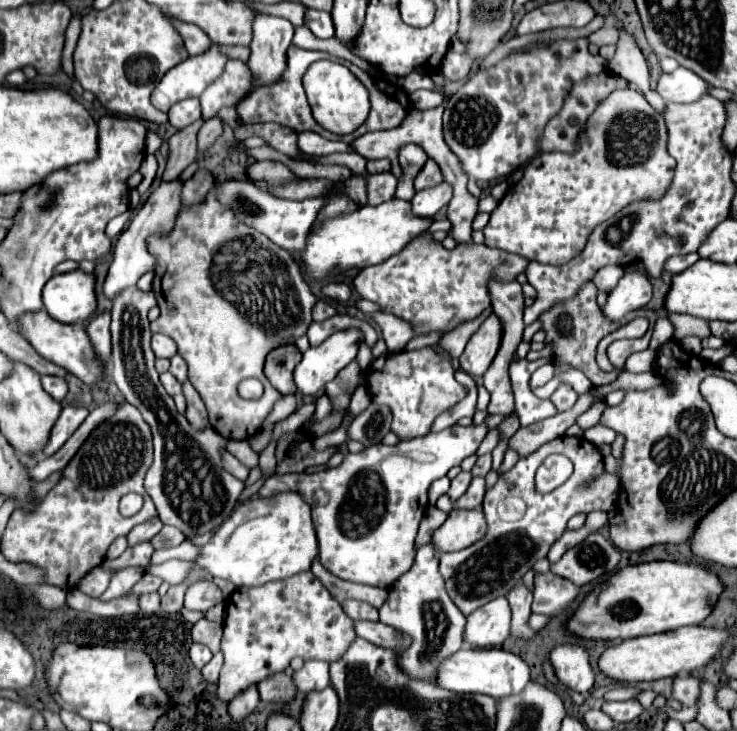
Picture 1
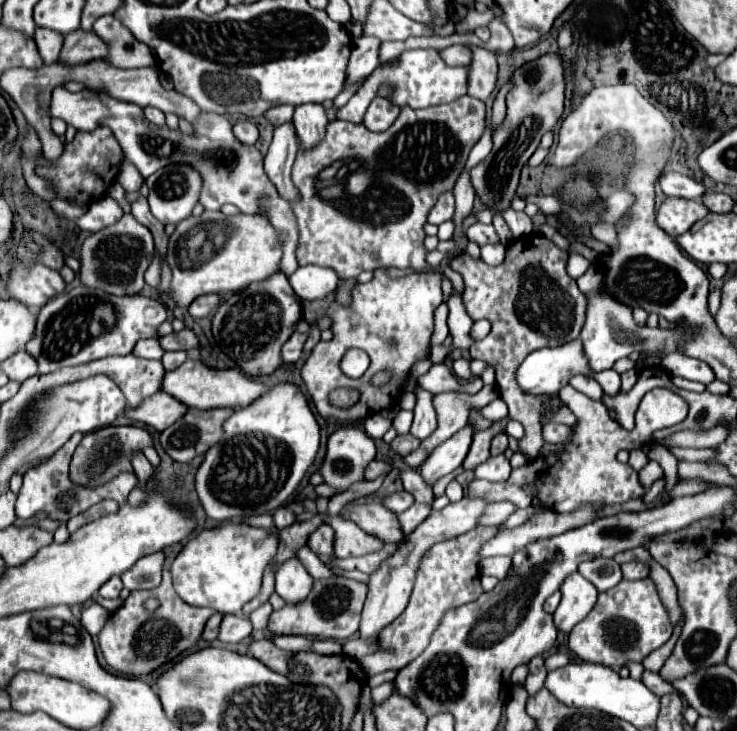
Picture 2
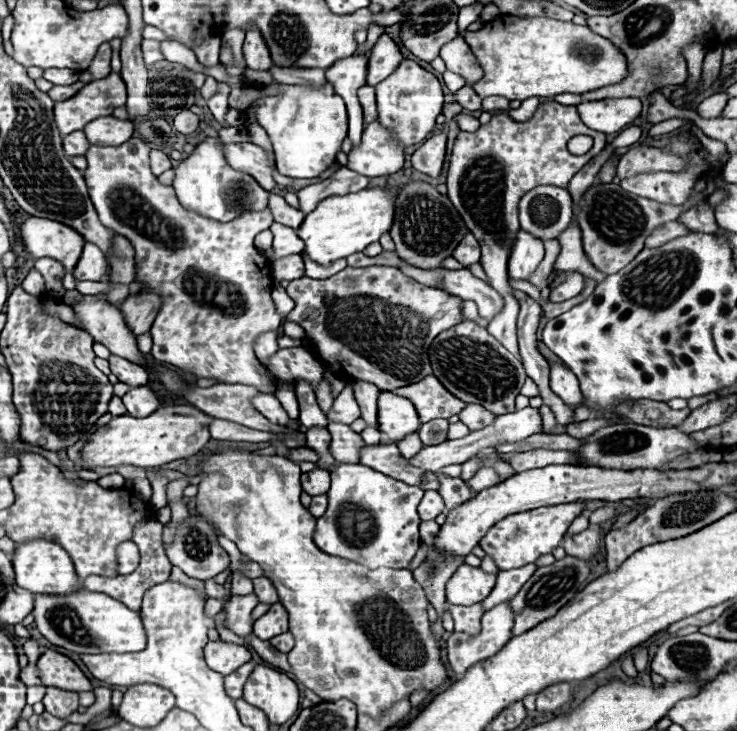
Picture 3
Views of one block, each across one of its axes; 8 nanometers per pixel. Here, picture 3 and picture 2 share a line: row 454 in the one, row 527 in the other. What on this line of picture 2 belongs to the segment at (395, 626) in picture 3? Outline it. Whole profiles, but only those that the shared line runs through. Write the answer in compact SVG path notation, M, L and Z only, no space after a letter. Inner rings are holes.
M224 522L194 536L172 562L176 594L190 606L210 606L222 614L238 614L260 592L264 568L276 556L278 536L248 524Z

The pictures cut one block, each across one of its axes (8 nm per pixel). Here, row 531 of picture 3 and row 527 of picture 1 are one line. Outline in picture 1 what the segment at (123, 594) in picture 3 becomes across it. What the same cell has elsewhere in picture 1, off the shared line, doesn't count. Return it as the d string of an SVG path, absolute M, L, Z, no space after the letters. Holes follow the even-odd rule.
M152 518L152 520L148 520L148 522L144 522L144 524L136 526L136 528L132 528L132 532L126 536L128 544L134 546L134 544L140 544L140 542L152 540L162 530L162 526L164 524L160 522L160 518Z

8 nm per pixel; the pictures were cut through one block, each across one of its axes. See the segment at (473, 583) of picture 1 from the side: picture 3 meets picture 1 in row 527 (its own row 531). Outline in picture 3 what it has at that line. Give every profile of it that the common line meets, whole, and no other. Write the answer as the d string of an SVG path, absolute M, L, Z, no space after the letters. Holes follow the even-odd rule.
M568 502L506 516L488 530L488 534L480 540L480 546L486 554L494 556L496 566L500 570L512 570L526 564L534 564L540 556L552 554L554 548L560 546L568 526L572 524L574 518L584 514L584 508L586 508L584 502Z

